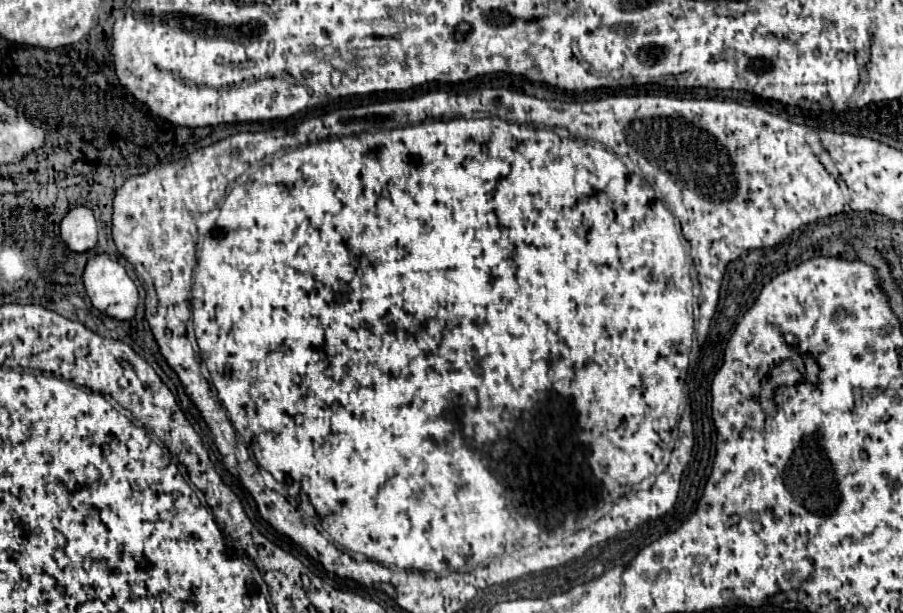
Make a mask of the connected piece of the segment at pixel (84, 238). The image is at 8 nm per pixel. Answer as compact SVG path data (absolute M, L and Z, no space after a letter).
M77 206L67 212L61 222L61 238L71 252L83 254L97 244L97 222L89 208Z

